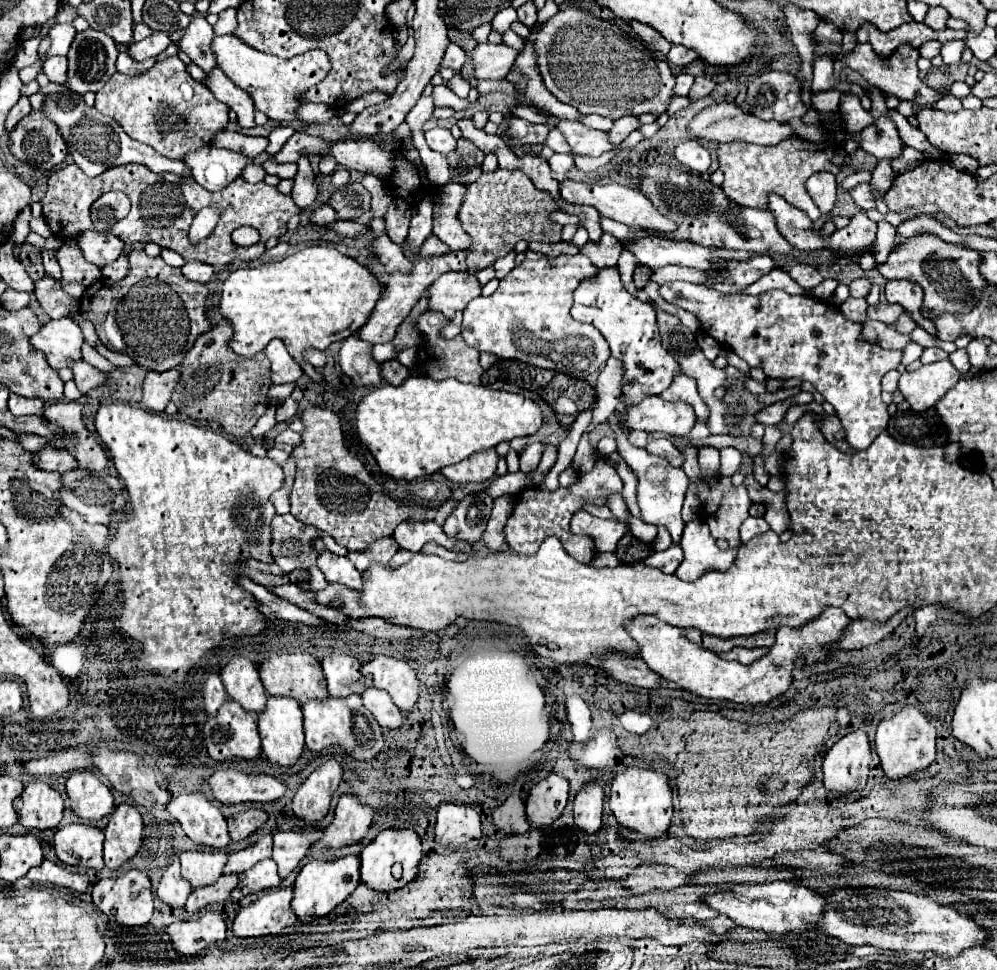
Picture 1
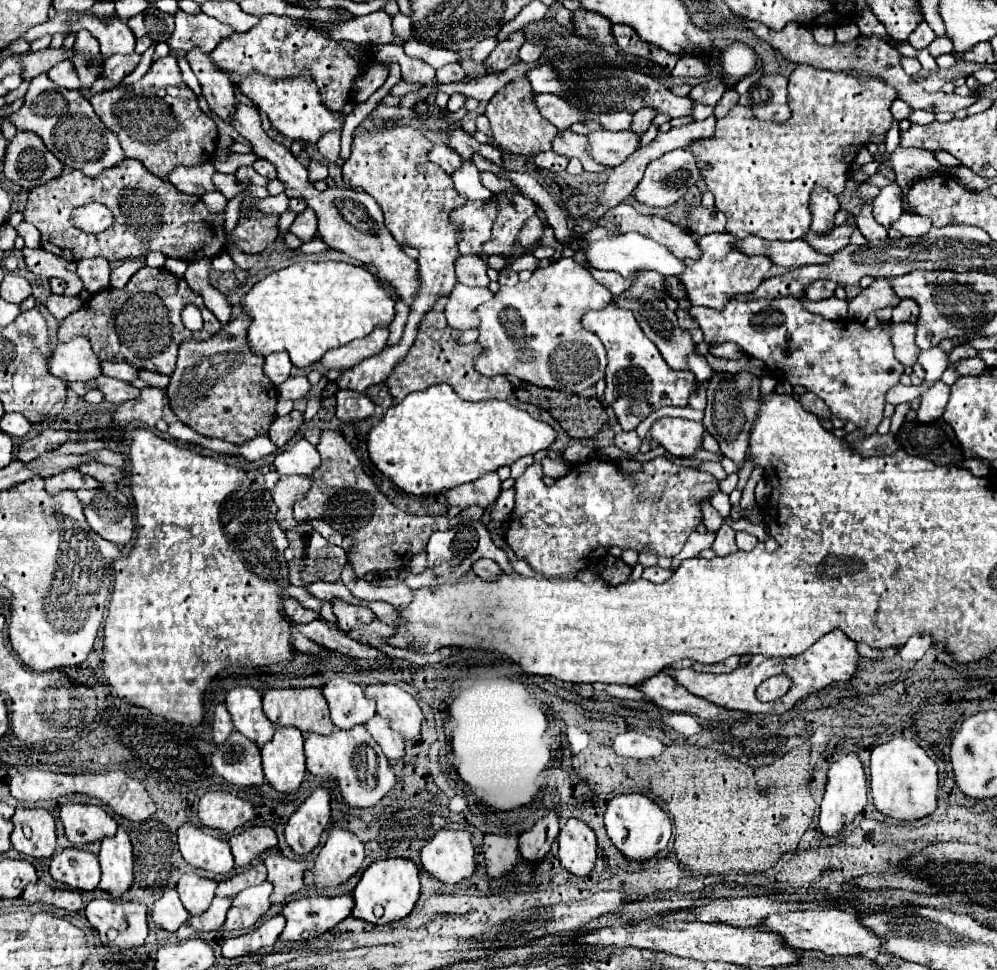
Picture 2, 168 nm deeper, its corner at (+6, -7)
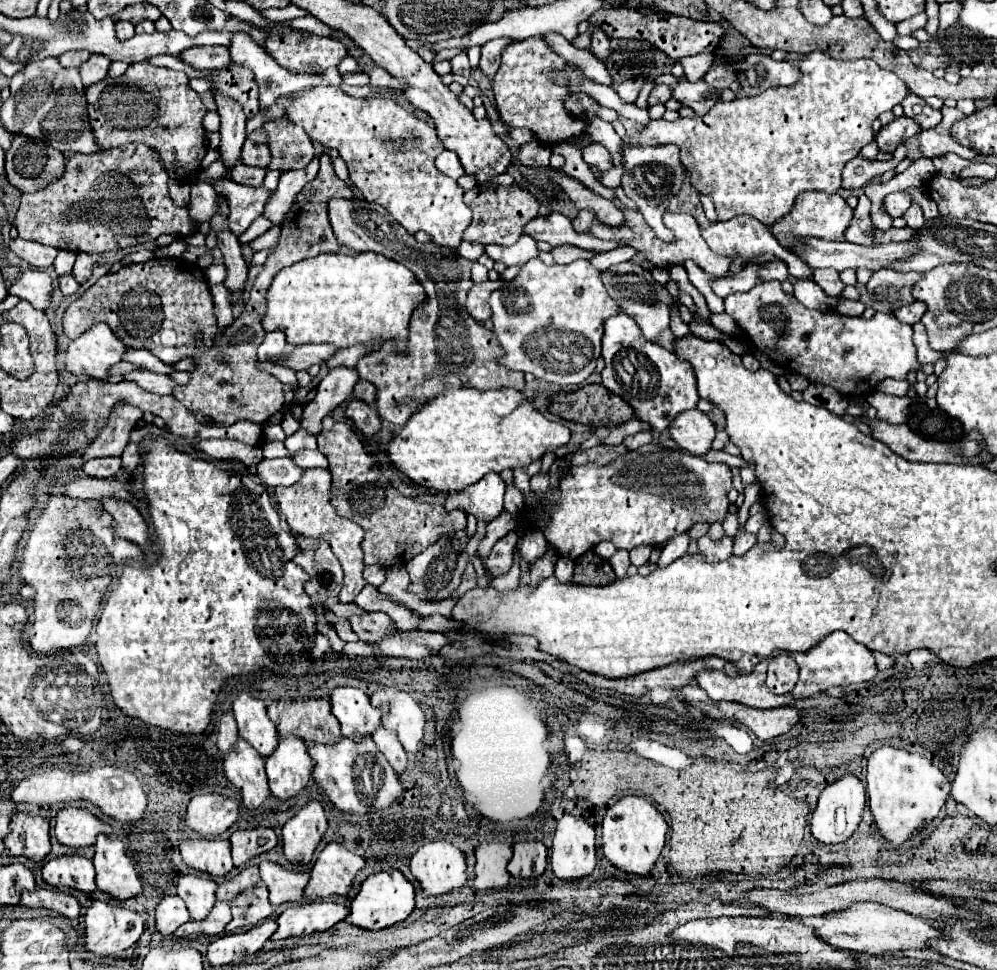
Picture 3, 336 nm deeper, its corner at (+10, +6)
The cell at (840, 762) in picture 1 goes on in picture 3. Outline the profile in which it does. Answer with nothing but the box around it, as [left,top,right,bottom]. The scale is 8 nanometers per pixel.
[811,774,865,844]

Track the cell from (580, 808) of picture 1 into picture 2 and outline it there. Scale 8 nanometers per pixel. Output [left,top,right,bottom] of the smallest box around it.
[559,819,595,875]

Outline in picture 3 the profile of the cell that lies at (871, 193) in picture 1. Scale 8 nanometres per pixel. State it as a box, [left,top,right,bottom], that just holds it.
[885,192,911,218]

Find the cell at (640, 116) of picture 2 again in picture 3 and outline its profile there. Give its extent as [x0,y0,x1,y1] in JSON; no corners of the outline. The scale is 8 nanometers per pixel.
[649,84,673,106]

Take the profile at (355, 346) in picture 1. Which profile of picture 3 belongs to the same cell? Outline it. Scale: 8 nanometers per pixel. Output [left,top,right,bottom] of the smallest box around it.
[345,398,381,436]

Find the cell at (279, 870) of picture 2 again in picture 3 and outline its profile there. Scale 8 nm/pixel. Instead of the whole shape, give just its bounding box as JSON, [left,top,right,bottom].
[261,862,309,904]

